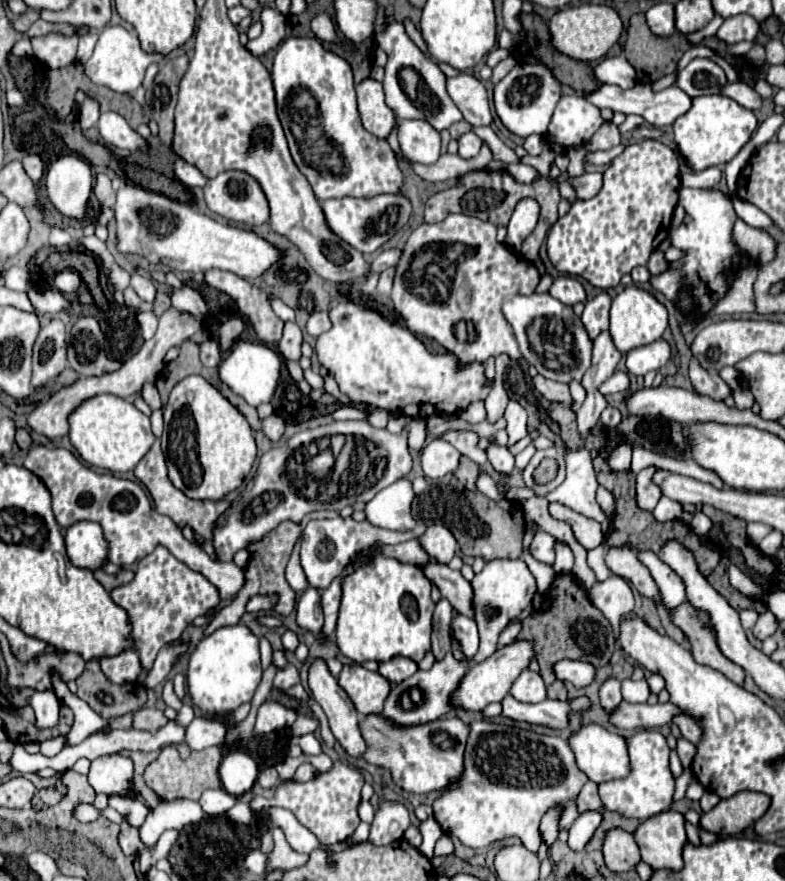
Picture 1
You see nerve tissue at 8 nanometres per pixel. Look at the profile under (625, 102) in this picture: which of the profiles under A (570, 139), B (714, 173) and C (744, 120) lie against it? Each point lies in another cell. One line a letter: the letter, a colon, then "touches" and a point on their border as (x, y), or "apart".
A: touches (590, 102)
B: apart
C: touches (683, 113)

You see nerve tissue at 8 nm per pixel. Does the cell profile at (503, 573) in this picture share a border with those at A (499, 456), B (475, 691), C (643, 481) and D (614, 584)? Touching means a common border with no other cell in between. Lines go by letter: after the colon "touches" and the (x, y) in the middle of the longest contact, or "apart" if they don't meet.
A: apart
B: touches (486, 658)
C: apart
D: apart

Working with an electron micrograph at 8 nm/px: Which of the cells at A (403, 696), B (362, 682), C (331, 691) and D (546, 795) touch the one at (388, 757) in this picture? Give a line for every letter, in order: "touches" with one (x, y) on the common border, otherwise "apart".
A: touches (410, 726)
B: touches (370, 714)
C: touches (362, 736)
D: touches (464, 762)

